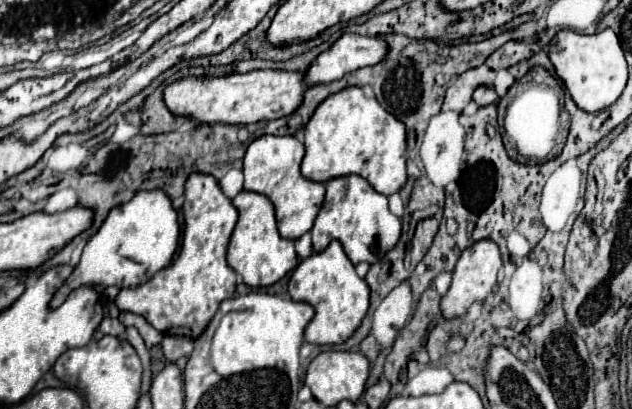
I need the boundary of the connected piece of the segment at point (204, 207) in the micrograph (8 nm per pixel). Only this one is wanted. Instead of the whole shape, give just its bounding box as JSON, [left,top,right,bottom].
[114,173,238,339]

